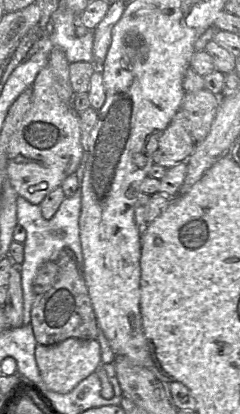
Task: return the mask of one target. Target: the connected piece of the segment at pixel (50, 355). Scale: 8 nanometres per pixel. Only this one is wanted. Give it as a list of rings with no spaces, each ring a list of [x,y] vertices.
[[[68,338],[54,345],[37,344],[35,359],[44,387],[47,390],[61,394],[71,392],[83,379],[94,373],[102,364],[99,342],[78,338]]]

